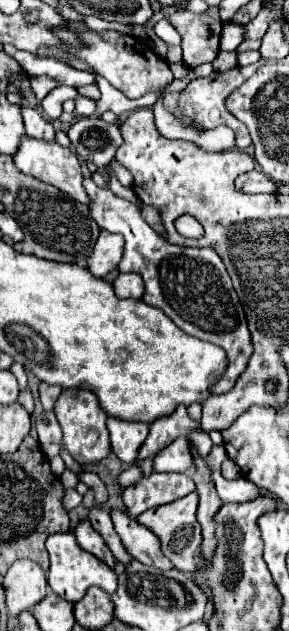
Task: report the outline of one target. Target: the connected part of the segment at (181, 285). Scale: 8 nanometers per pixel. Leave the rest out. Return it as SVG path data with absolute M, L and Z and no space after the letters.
M85 178L83 184L85 184L85 190L89 192L89 198L93 200L91 216L97 220L97 224L107 232L119 232L119 234L125 236L125 250L123 250L123 258L121 258L117 268L119 268L119 272L137 272L137 274L141 274L141 278L145 282L143 302L149 302L151 306L161 308L183 332L187 332L195 338L213 342L213 344L221 346L227 352L227 370L211 386L211 392L215 396L229 392L235 386L237 378L247 368L247 362L253 354L253 342L251 342L251 334L249 334L249 328L247 328L243 306L241 306L241 302L239 302L239 298L237 298L237 294L231 286L231 278L229 278L221 258L217 256L217 252L213 252L211 248L189 248L189 246L171 244L161 234L155 234L155 230L141 218L139 206L115 196L109 188L99 188L91 178Z

